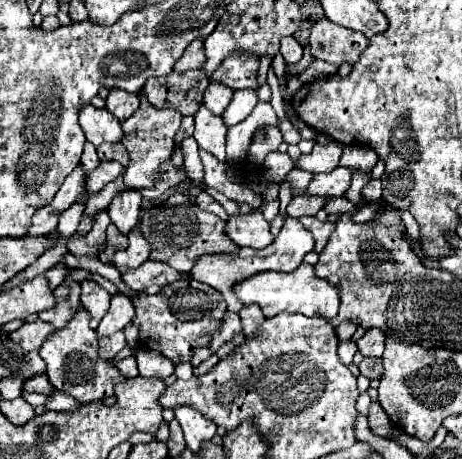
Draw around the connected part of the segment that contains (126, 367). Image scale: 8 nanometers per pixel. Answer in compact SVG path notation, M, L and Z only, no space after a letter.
M125 357L125 359L117 361L117 369L119 369L119 371L125 375L125 377L137 377L137 375L139 375L135 357Z

